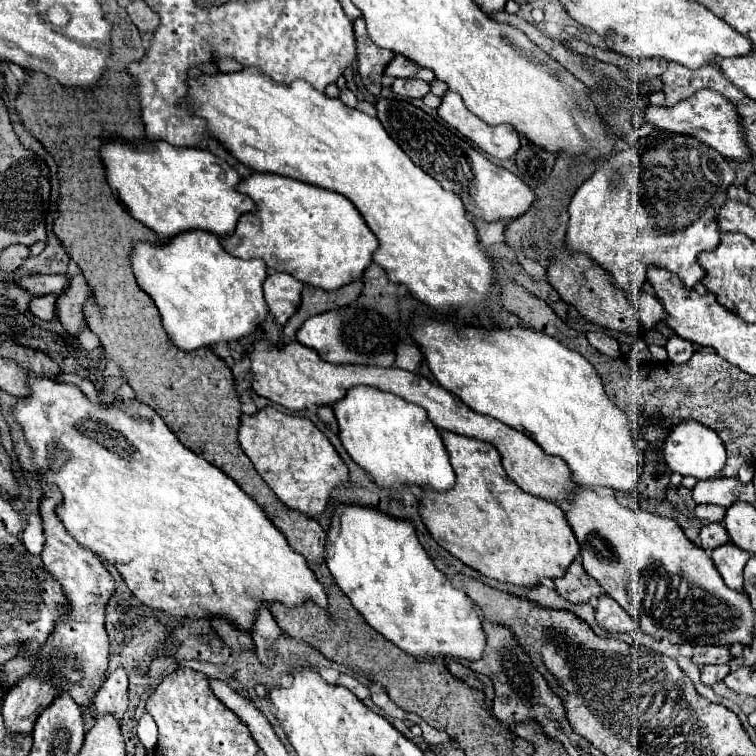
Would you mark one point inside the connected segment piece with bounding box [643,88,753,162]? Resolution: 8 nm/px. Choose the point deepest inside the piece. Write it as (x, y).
(708, 116)

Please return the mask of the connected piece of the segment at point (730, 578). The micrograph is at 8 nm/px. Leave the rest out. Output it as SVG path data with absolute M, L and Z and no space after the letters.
M733 542L715 548L711 552L711 560L715 564L715 568L719 570L721 578L725 580L725 584L737 592L743 592L743 568L749 560L749 552L737 548Z

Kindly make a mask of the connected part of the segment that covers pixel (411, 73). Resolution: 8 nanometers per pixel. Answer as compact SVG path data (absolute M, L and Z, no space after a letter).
M397 54L391 64L385 68L385 74L393 76L393 78L421 78L425 82L431 82L435 78L435 74L431 70L425 70L421 66L417 66L413 60Z

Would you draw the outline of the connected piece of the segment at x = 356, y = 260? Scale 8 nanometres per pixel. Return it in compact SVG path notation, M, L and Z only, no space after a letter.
M259 172L251 174L249 178L243 178L239 184L239 192L253 198L253 202L257 204L257 212L241 216L237 230L231 236L221 238L223 248L237 258L245 258L245 260L259 258L267 264L269 270L287 272L297 280L301 280L303 284L311 284L321 290L337 290L349 282L359 280L365 268L369 266L371 256L379 248L379 242L369 230L369 226L365 224L363 216L357 212L353 202L341 194L293 178L285 178L277 174L259 174Z

